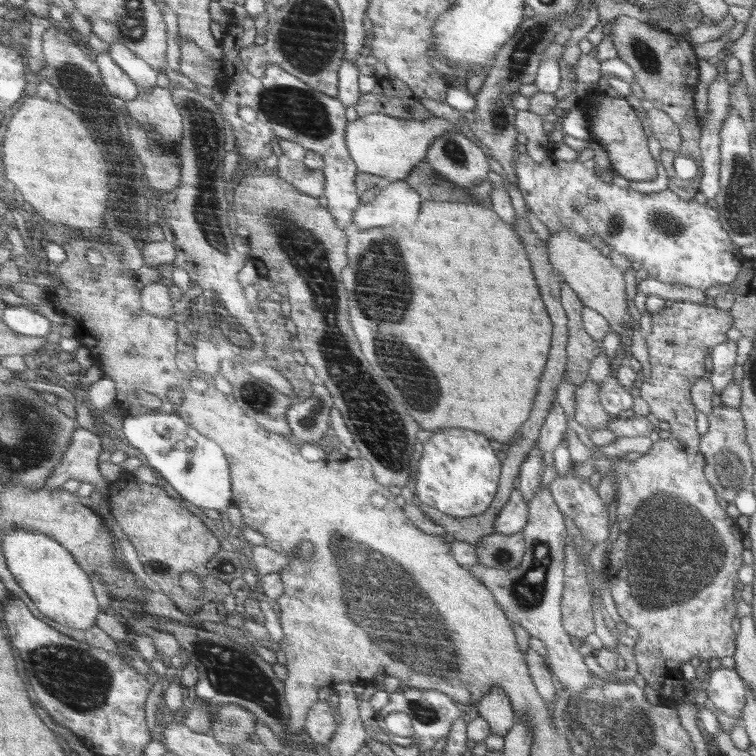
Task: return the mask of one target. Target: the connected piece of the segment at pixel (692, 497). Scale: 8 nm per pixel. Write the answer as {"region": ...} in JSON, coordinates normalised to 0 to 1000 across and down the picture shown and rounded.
{"region":[[[896,398],[890,405],[882,406],[861,414],[862,439],[854,444],[858,478],[861,484],[860,497],[852,500],[847,509],[847,525],[857,534],[860,546],[865,548],[873,557],[882,558],[886,562],[886,579],[881,582],[873,581],[870,585],[864,585],[861,594],[852,602],[847,603],[839,611],[835,611],[827,604],[816,611],[815,630],[811,630],[811,640],[813,647],[813,656],[816,656],[815,685],[816,689],[816,708],[811,714],[811,725],[803,745],[800,747],[804,767],[807,767],[807,783],[813,796],[817,812],[823,815],[829,828],[835,828],[839,833],[844,835],[845,845],[836,857],[839,861],[839,870],[844,882],[844,892],[852,897],[856,907],[864,910],[876,922],[877,926],[893,923],[893,913],[897,907],[905,905],[905,899],[894,899],[892,892],[897,892],[899,886],[899,876],[918,876],[921,870],[926,874],[939,874],[940,870],[954,872],[958,868],[970,868],[975,864],[975,841],[972,825],[978,825],[976,807],[981,807],[981,802],[976,802],[976,775],[981,775],[980,765],[978,763],[978,754],[987,749],[987,701],[980,701],[963,679],[960,679],[960,669],[955,669],[955,664],[950,664],[948,648],[938,639],[933,627],[934,611],[927,598],[923,598],[923,582],[926,574],[921,569],[921,542],[915,534],[915,511],[918,504],[923,500],[933,497],[931,489],[931,468],[937,468],[937,460],[942,455],[942,460],[960,452],[960,439],[968,431],[968,418],[963,411],[950,409],[944,405],[934,403],[934,401],[913,399],[913,398]]]}

